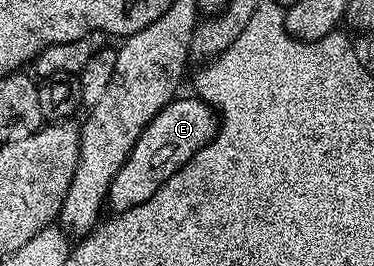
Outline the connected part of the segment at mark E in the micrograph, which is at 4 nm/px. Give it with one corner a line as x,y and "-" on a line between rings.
178,96
172,102
167,103
153,117
151,124
143,128
123,168
115,172
115,180
111,180
109,189
108,205
114,206
112,209
120,212
151,200
151,196
155,196
161,183
167,181
176,170
183,168
183,164
187,164
187,160
191,160
191,156
199,152
199,148
206,146
216,136
218,125
219,118
214,107
207,102
202,102
196,96
190,96
190,98

